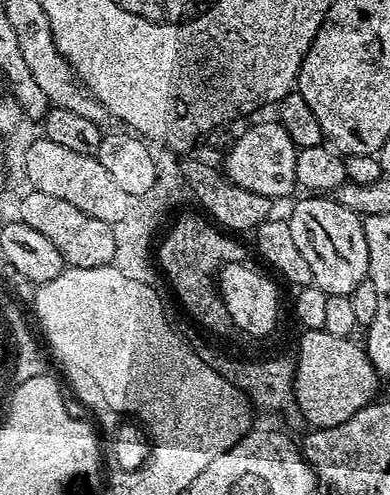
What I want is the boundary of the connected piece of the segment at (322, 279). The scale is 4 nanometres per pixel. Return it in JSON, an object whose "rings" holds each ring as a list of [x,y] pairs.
{"rings":[[[304,196],[304,199],[287,215],[290,232],[310,267],[312,281],[325,294],[351,296],[358,284],[368,276],[368,249],[366,232],[361,215],[342,208],[332,196]]]}

